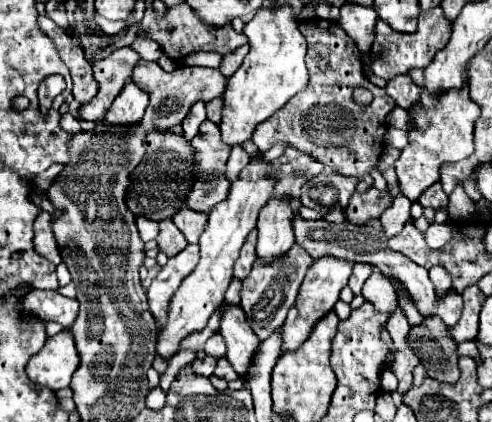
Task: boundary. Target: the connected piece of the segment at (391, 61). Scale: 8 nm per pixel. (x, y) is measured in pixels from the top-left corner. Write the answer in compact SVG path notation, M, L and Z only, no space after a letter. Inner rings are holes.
M436 6L434 10L422 10L418 20L418 30L412 34L398 34L396 30L390 30L386 22L378 20L374 30L374 44L372 44L372 70L376 76L390 80L396 74L406 74L410 68L426 68L428 62L434 58L434 54L446 46L450 38L450 22L444 16L444 10Z

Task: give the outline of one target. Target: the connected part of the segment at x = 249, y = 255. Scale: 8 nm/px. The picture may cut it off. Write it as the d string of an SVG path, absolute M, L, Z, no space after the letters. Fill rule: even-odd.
M244 244L242 246L242 250L240 250L240 256L238 256L238 260L236 260L236 264L234 264L234 276L236 278L240 278L240 280L244 280L246 278L246 274L250 272L250 268L252 268L252 264L254 264L254 260L256 260L256 248L254 248L256 244Z

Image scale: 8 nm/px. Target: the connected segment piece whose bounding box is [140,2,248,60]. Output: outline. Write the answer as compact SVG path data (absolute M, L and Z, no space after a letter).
M186 2L178 4L178 6L172 6L168 10L168 14L160 20L154 18L152 6L148 4L146 14L140 22L140 34L146 34L146 36L154 38L172 60L182 60L184 56L188 56L192 52L198 52L198 50L212 50L212 52L218 52L218 54L224 56L226 52L230 52L230 50L248 42L246 36L238 34L232 26L214 28L214 26L206 26L204 22L198 22L198 16L194 14L194 10L190 10L190 6L186 6Z

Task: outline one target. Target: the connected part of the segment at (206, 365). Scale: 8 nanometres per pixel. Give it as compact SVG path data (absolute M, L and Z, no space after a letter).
M204 356L202 360L194 360L190 368L194 368L196 374L212 376L212 372L214 372L214 368L216 368L216 358L212 358L212 356Z

